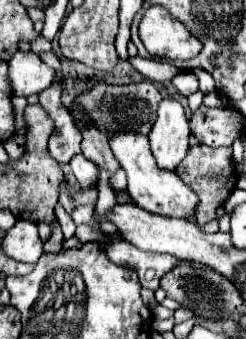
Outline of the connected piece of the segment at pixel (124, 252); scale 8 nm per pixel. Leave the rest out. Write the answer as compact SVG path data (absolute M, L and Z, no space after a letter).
M126 239L112 241L110 245L104 245L104 253L108 255L108 259L112 263L134 269L138 273L138 279L140 279L142 287L152 289L152 291L156 291L160 287L158 285L160 277L164 273L168 273L178 263L178 259L174 259L170 255L142 251Z

